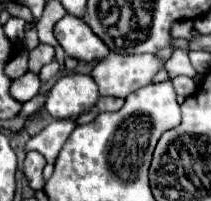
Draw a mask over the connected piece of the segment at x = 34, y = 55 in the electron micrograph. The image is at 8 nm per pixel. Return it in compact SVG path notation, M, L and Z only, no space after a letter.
M39 44L35 50L29 52L29 70L39 74L39 68L45 66L55 58L55 48L49 44Z

